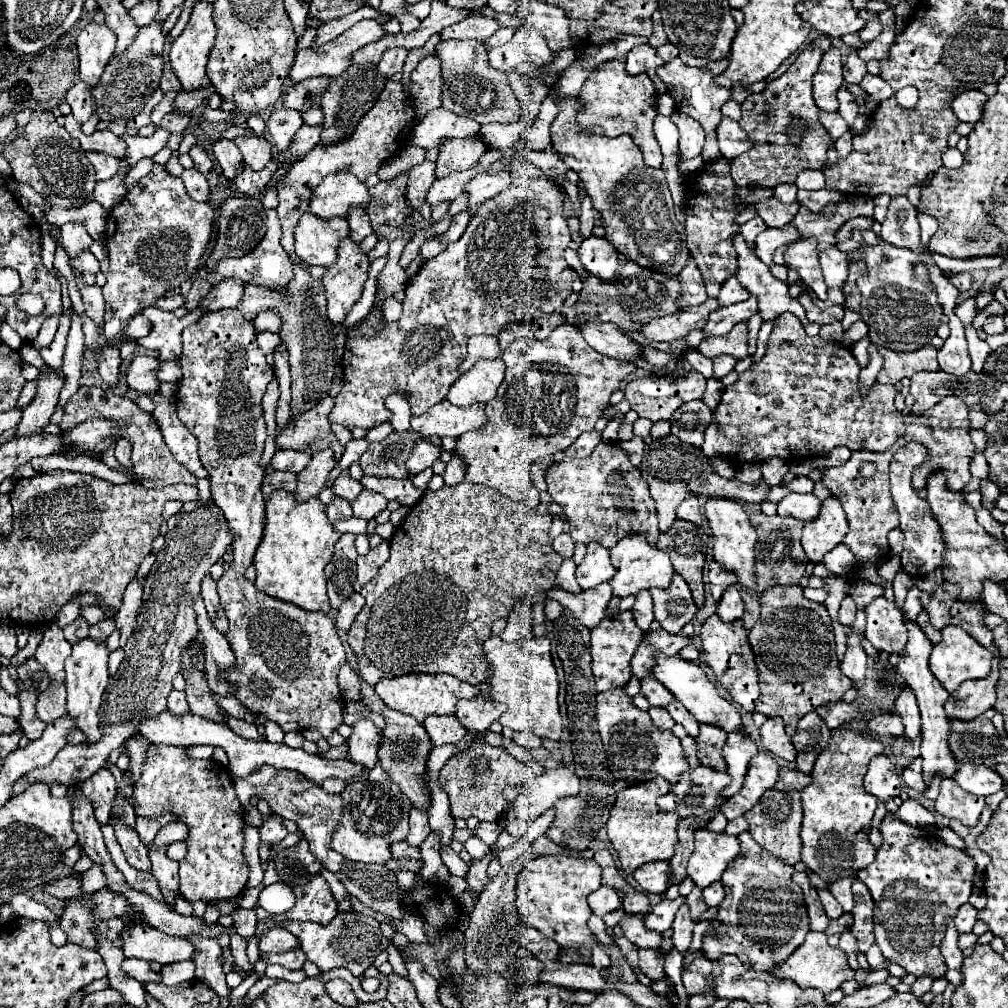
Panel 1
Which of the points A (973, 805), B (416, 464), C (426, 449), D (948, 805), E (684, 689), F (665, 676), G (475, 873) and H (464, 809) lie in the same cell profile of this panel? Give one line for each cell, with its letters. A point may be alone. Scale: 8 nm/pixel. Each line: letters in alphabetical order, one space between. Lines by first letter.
A D
B C
E F
G
H

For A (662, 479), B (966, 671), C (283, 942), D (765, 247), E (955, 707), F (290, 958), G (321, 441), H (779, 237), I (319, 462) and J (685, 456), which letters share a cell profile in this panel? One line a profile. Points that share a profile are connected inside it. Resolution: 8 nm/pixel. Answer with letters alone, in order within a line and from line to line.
A J
B
C
D H
E
F
G
I

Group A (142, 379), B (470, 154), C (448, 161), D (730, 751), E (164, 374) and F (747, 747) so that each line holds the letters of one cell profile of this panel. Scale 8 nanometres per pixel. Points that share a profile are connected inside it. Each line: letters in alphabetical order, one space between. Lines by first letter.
A
B C
D F
E

